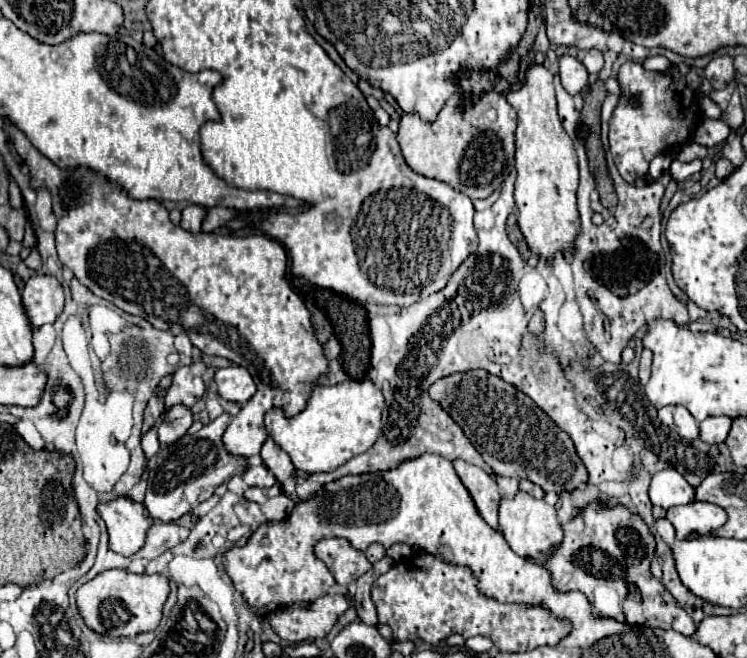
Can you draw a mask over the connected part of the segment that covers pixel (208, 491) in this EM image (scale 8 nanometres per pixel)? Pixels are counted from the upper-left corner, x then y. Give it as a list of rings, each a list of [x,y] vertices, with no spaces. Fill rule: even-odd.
[[[221,414],[207,426],[203,426],[195,436],[183,436],[177,442],[163,446],[157,456],[149,460],[149,478],[145,508],[153,520],[173,522],[187,514],[191,508],[211,498],[215,486],[227,484],[233,476],[241,476],[247,470],[247,458],[227,452],[221,436],[229,424],[229,414]]]

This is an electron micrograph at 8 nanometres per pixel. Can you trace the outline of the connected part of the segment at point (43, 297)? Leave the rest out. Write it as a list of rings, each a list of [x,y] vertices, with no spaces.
[[[37,274],[23,288],[23,306],[33,328],[53,324],[63,312],[63,288],[55,276]]]

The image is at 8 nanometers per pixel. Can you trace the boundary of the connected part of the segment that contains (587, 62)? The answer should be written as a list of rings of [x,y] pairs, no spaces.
[[[587,50],[585,58],[581,62],[589,74],[597,74],[603,68],[603,54],[599,50]]]

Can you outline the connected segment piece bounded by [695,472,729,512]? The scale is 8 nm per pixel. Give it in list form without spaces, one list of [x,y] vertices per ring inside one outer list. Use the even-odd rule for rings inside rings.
[[[723,472],[723,474],[709,474],[697,488],[695,488],[695,500],[701,500],[701,502],[711,502],[711,504],[717,504],[721,506],[725,512],[727,512],[727,496],[717,496],[719,494],[719,480],[727,480],[729,472]]]

